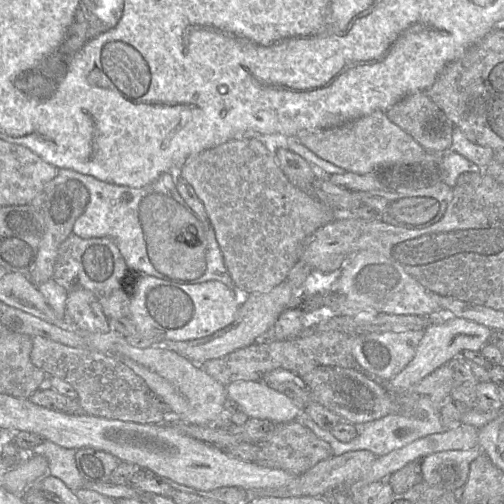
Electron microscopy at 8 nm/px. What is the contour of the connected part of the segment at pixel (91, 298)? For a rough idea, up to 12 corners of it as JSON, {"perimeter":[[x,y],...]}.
{"perimeter":[[68,291],[66,315],[80,330],[111,330],[98,298]]}

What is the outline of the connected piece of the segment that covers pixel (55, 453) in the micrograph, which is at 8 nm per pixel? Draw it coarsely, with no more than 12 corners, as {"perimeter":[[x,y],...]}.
{"perimeter":[[44,440],[32,454],[46,457],[48,474],[76,494],[85,483],[77,450]]}

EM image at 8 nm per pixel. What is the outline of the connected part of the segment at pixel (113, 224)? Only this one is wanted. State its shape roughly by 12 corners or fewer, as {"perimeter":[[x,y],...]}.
{"perimeter":[[61,168],[89,201],[72,233],[128,268],[235,289],[214,228],[165,172],[132,188]]}

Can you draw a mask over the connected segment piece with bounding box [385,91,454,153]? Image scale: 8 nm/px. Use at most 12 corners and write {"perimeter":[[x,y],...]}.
{"perimeter":[[425,91],[385,113],[426,152],[451,151],[454,126]]}

